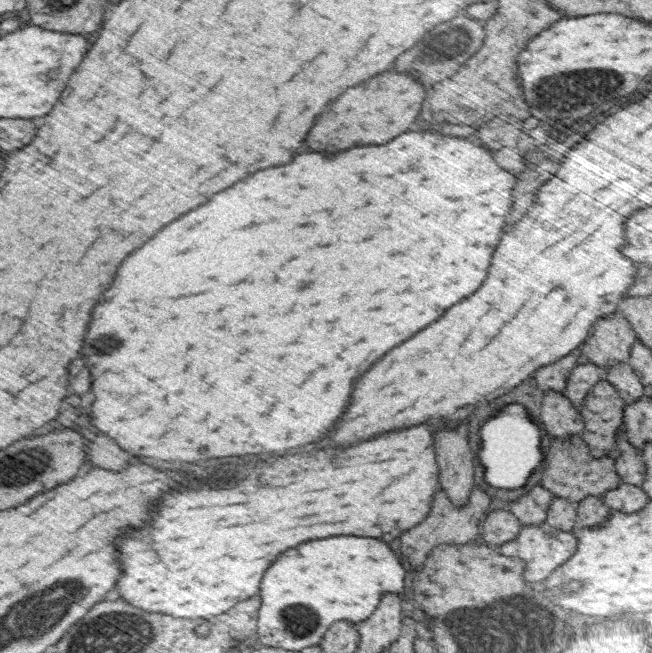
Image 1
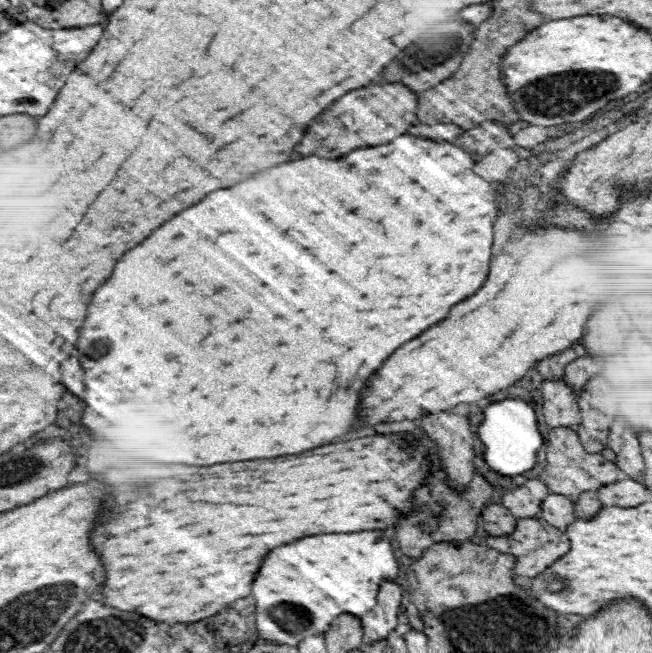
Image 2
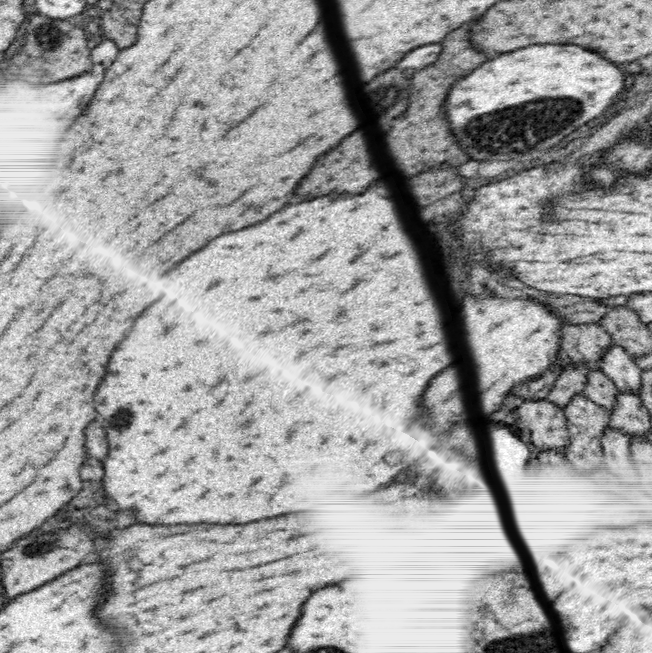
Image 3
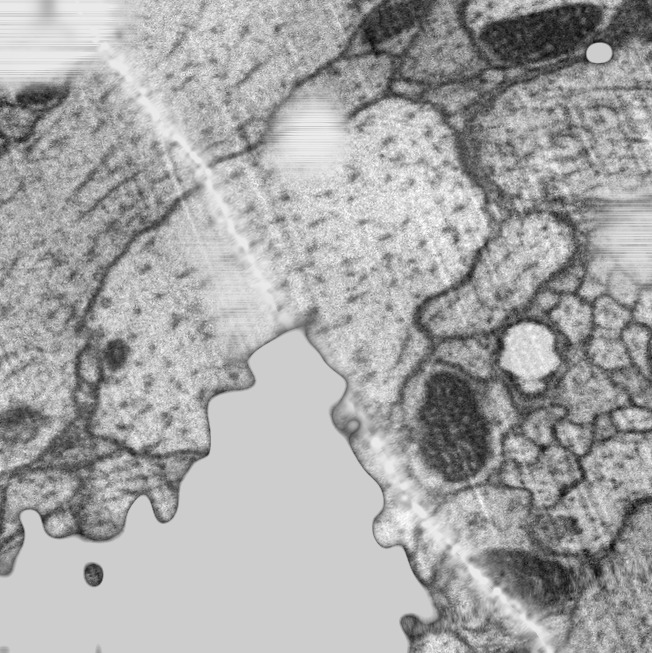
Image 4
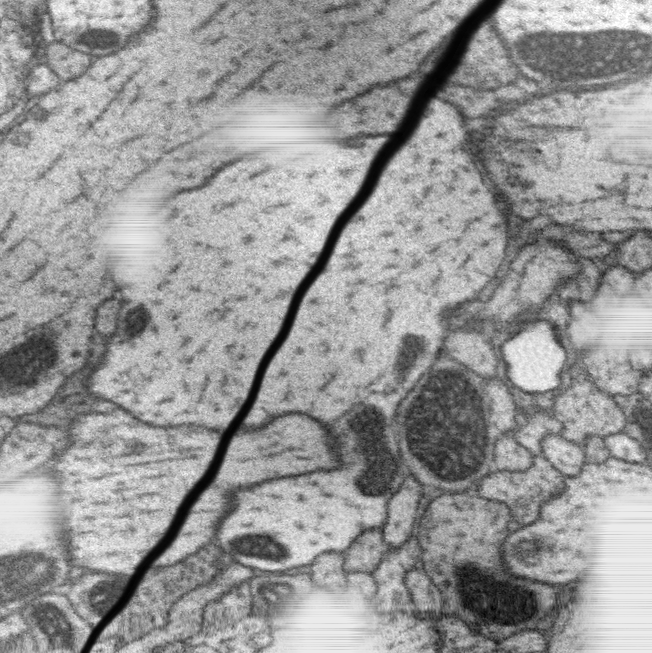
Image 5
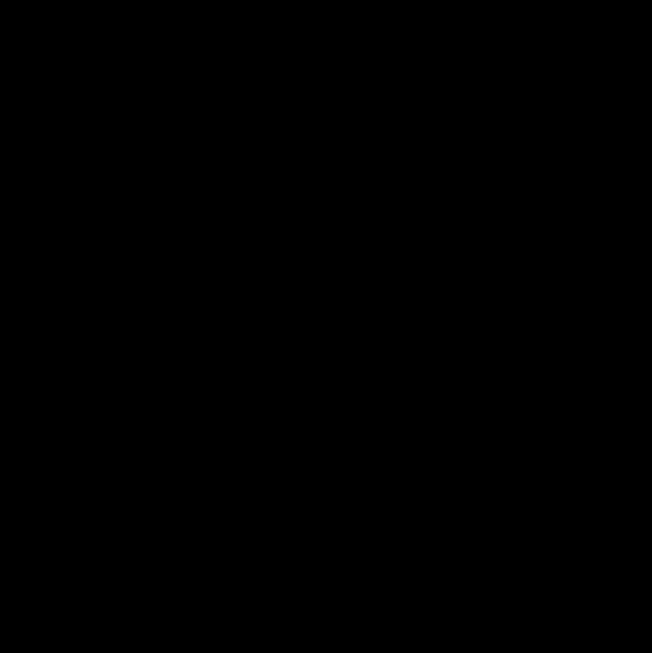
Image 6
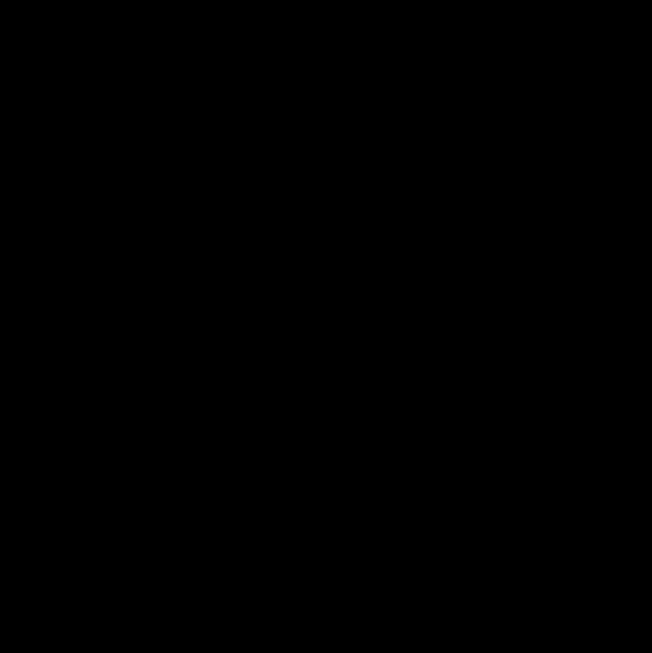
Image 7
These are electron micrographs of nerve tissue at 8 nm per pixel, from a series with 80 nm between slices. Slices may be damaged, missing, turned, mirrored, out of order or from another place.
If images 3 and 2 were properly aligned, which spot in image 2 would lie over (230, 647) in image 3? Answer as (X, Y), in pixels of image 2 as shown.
(181, 592)

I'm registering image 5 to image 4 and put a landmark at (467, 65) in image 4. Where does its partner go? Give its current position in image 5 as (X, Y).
(507, 70)

